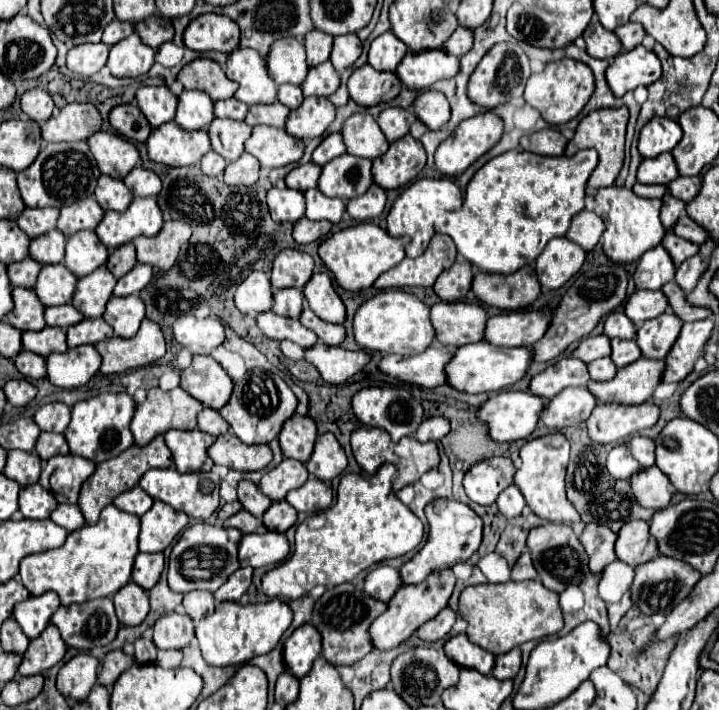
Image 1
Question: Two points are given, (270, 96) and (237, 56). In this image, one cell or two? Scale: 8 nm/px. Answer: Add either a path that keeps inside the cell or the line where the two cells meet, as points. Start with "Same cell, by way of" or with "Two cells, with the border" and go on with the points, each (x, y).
Same cell, by way of (252, 76)

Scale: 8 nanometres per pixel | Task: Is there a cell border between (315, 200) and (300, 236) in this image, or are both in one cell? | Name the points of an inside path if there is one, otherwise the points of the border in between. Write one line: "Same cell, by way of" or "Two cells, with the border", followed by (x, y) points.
Two cells, with the border (305, 216), (306, 219), (310, 219), (310, 221), (326, 220), (330, 221), (330, 223), (333, 223), (333, 225)

